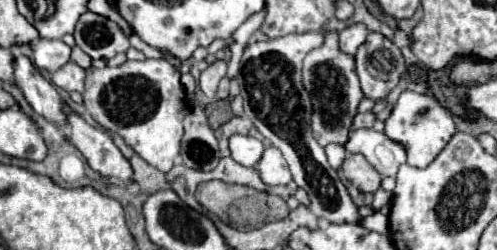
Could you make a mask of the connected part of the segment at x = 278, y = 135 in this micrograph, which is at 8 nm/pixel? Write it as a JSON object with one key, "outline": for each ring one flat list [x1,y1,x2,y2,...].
{"outline":[[290,33,278,39,268,39,268,41,258,41,254,45,248,45,244,49,244,67,238,73,238,83,240,83,240,95,244,99,244,113,246,117,254,123,254,127,274,145,282,151,290,171,292,171,292,181,304,189,310,195,310,211,326,219,330,223,358,223,360,215,356,211,356,205,352,203,344,183,340,181,338,173,328,165,324,147,318,145,318,141,312,135,312,101,310,93,302,85,302,61,308,51,320,47,324,43,326,33]]}

